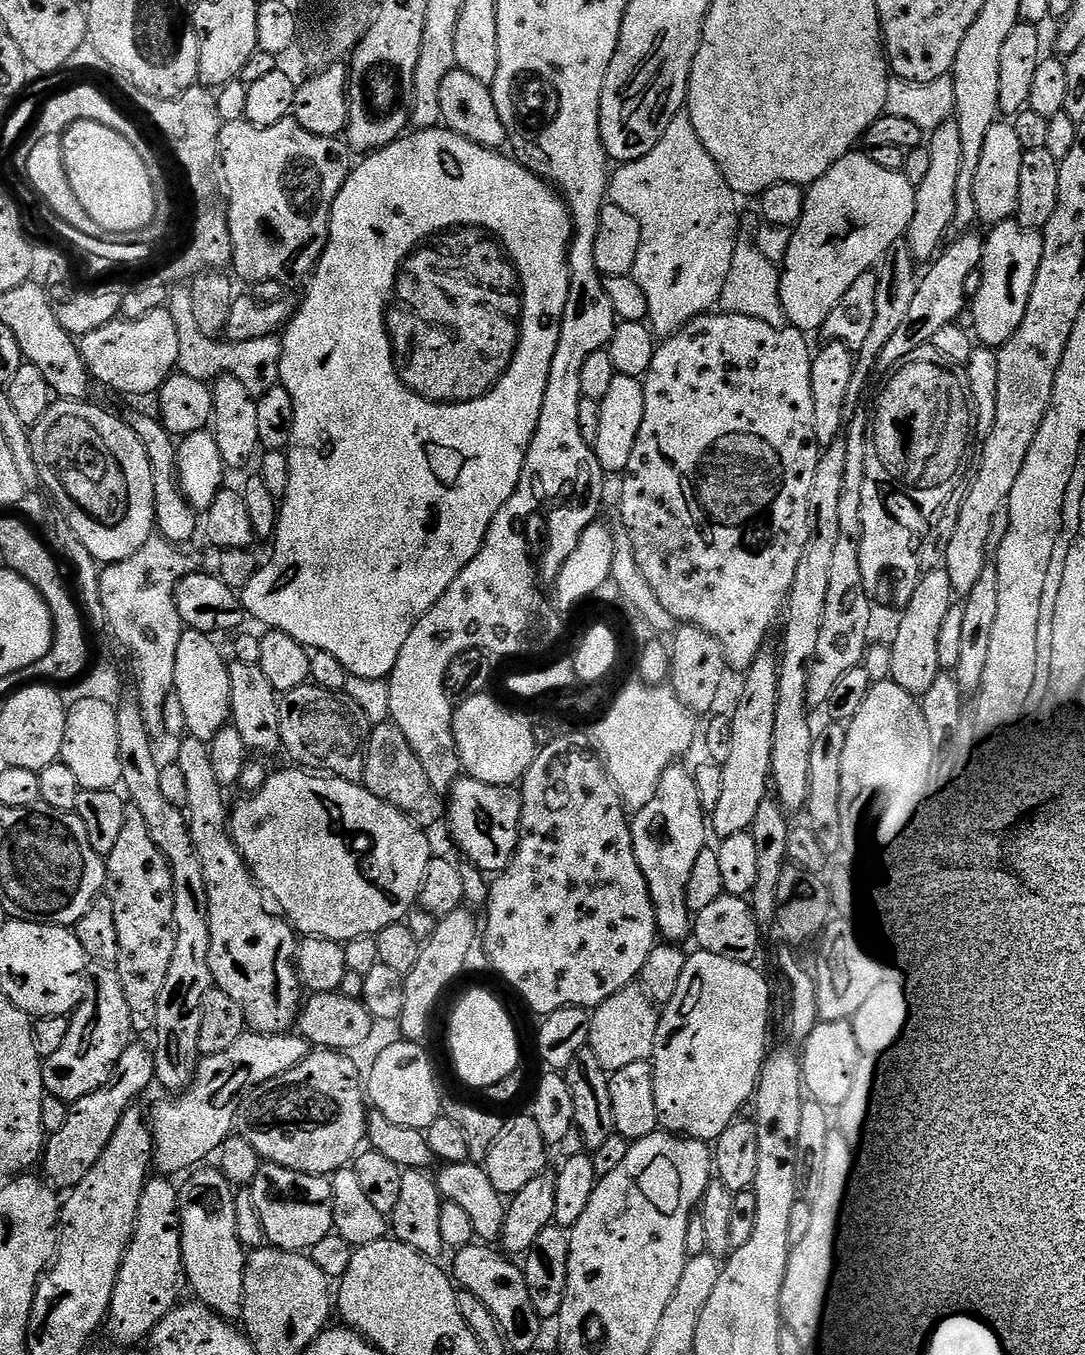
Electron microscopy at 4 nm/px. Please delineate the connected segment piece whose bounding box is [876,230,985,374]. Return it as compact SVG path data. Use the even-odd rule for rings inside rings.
M969 230L957 235L955 237L957 240L952 245L949 243L927 265L928 273L925 276L923 273L919 277L914 302L910 306L910 314L906 314L906 322L898 325L898 330L894 330L890 342L886 342L886 346L882 346L880 356L876 360L877 373L887 374L902 362L902 358L906 358L906 354L914 354L914 350L929 347L934 334L938 334L938 330L942 330L942 326L957 323L963 312L965 315L966 305L970 300L968 279L972 275L973 279L984 263L985 237L983 235L975 236L974 233L975 231Z

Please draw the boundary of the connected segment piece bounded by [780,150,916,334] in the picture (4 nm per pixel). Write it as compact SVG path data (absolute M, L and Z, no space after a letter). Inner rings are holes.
M853 150L847 156L834 162L822 178L810 185L804 197L804 213L791 233L788 253L782 260L780 277L780 301L784 315L791 327L799 328L805 334L823 329L826 318L834 306L838 306L842 294L862 278L862 274L873 271L894 246L894 242L905 239L910 222L914 218L916 185L904 177L903 172L885 170L872 160L871 155Z

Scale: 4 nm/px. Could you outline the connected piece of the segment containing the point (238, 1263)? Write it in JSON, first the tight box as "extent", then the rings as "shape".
{"extent":[180,1167,246,1322],"shape":[[[201,1167],[191,1173],[192,1181],[188,1189],[182,1192],[182,1209],[180,1220],[182,1223],[182,1248],[184,1250],[184,1269],[188,1275],[187,1287],[196,1291],[195,1299],[214,1310],[221,1318],[229,1322],[236,1322],[244,1314],[244,1262],[246,1249],[240,1243],[238,1234],[238,1218],[236,1217],[236,1192],[219,1167]]]}

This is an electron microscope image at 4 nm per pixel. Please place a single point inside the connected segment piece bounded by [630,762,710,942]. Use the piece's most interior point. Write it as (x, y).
(669, 832)

